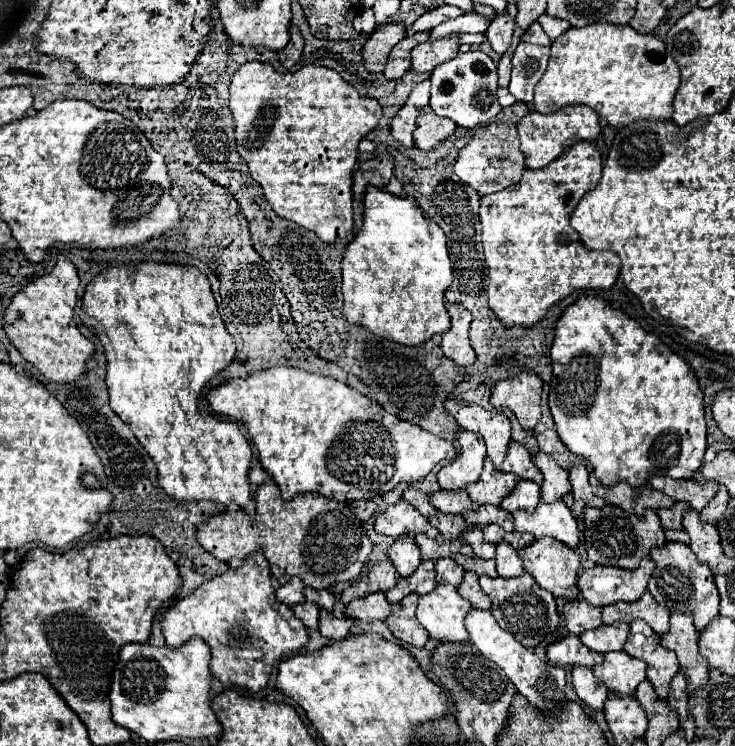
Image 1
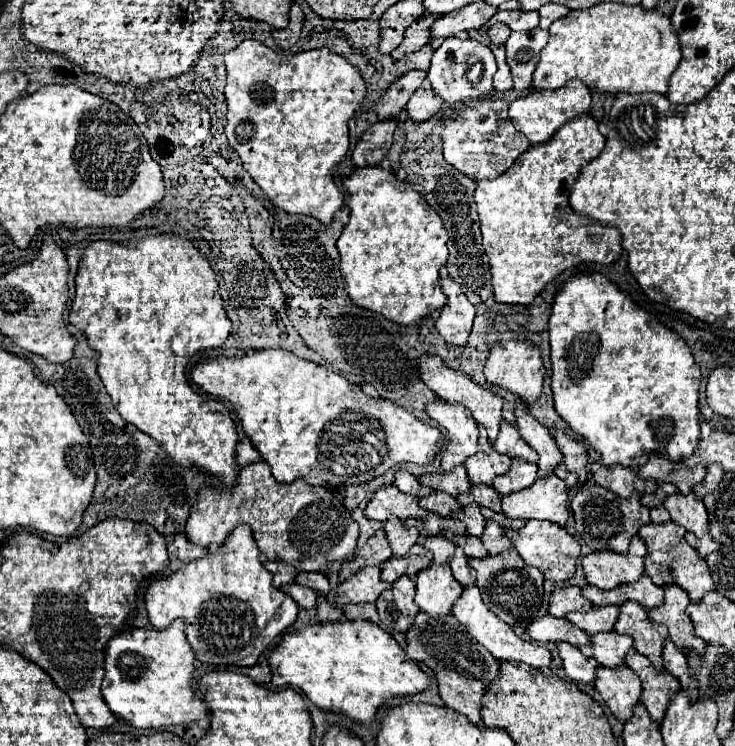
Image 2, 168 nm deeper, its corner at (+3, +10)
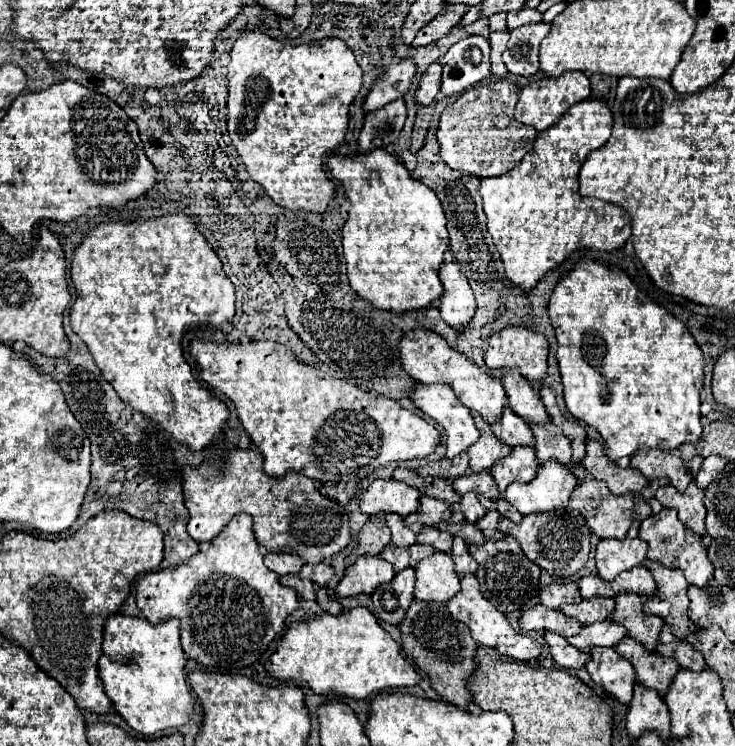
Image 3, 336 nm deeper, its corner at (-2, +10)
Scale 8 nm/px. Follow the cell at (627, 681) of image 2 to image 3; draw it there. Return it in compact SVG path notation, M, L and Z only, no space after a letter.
M594 648L586 670L592 680L618 698L618 702L630 704L636 686L636 670L614 648Z

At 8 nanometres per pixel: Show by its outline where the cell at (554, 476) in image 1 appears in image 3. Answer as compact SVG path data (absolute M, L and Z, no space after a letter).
M504 370L502 372L502 384L506 388L510 408L518 416L522 416L528 424L548 424L550 422L540 396L522 378L522 374L518 370Z

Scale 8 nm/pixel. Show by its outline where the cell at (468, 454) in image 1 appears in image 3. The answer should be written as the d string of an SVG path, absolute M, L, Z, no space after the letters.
M416 384L412 400L424 414L434 418L446 430L446 458L456 458L478 440L478 428L472 412L464 408L450 386Z

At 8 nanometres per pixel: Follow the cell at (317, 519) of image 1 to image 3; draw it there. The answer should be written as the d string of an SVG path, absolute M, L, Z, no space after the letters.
M256 448L250 450L232 450L226 456L226 466L222 470L222 462L204 462L198 468L186 468L184 470L184 502L190 512L188 522L188 534L196 542L212 542L220 530L240 512L246 512L254 518L254 536L258 544L262 544L268 552L288 552L298 554L308 564L318 564L340 550L344 550L350 544L350 518L344 514L344 506L338 502L322 496L318 488L314 486L314 480L310 480L304 474L288 472L282 478L272 478L262 468L262 454Z

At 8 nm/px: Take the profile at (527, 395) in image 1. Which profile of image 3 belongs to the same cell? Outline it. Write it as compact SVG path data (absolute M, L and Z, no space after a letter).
M504 328L490 338L486 350L486 366L490 370L514 368L530 382L538 384L546 378L548 342L542 334L526 328Z

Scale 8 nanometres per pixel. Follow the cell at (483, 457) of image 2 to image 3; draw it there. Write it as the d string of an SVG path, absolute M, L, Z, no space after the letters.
M472 412L474 414L474 422L478 426L478 432L480 432L480 438L476 444L472 444L468 448L468 456L470 456L470 468L472 472L488 472L498 460L506 458L512 448L506 446L504 442L500 442L494 434L492 434L492 428L490 424L486 424L482 420L480 414Z

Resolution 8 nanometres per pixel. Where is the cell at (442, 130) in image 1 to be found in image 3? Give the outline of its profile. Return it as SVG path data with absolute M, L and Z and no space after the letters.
M434 62L424 74L422 74L422 80L418 84L418 90L416 90L416 104L420 106L430 106L434 104L434 100L438 98L438 92L440 92L440 86L442 86L442 66L440 62Z

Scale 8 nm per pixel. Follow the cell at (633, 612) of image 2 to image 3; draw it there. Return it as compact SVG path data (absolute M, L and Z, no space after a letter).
M636 594L616 596L616 610L610 614L610 620L622 624L630 638L636 638L644 644L646 650L654 652L658 644L660 630L664 622L658 616L648 616L642 610L642 598Z

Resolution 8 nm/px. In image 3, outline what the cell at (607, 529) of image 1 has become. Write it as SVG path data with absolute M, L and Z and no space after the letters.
M586 480L586 482L580 482L576 486L576 490L572 492L572 496L570 496L570 508L578 510L584 516L586 526L598 538L624 540L628 528L632 526L632 522L636 522L636 520L642 522L648 516L652 516L652 510L648 506L648 502L634 502L632 496L630 496L630 500L626 500L626 498L628 496L616 496L616 494L612 494L606 488L606 484L600 482L600 480Z

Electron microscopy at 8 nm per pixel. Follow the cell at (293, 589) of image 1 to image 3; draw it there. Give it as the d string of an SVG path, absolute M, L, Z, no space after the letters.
M266 554L264 560L266 560L266 566L274 570L278 576L298 574L300 568L304 566L304 560L300 560L294 554Z

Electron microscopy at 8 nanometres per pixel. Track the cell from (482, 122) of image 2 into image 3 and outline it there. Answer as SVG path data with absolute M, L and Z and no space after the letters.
M496 80L496 84L466 90L454 104L446 106L440 116L436 136L440 142L442 160L450 168L474 174L478 178L500 176L512 170L524 158L524 154L532 150L536 140L536 130L514 118L516 102L518 86L508 80Z

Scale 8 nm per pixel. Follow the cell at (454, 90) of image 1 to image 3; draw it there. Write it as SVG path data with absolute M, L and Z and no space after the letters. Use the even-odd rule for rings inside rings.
M468 36L460 42L456 42L442 58L442 92L444 96L462 94L464 90L484 82L490 72L490 44L482 36ZM478 48L482 52L482 60L474 64L470 58L466 58L466 52Z

